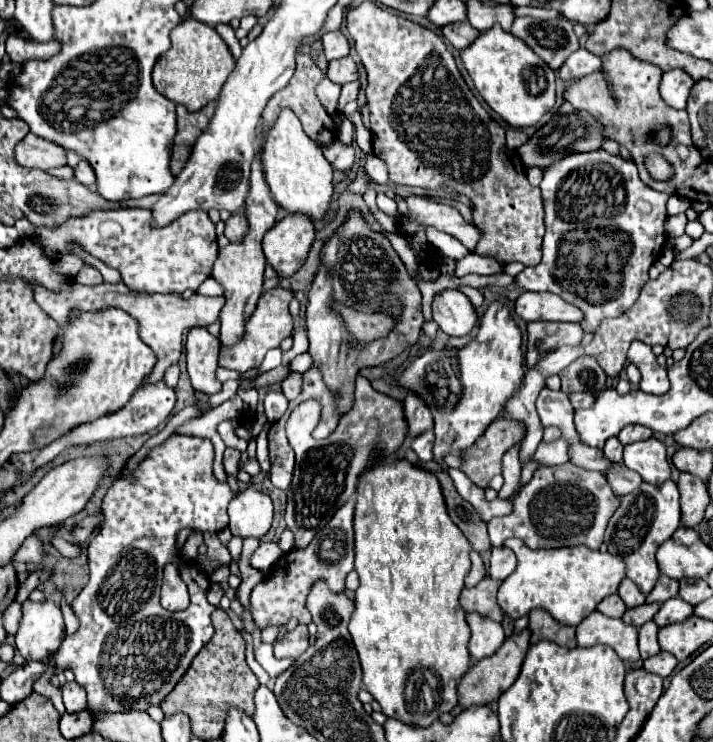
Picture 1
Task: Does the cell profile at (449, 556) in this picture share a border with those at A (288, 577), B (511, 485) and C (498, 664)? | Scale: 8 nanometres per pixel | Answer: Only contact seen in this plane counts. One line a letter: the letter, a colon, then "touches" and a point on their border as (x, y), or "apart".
A: touches (353, 532)
B: apart
C: touches (459, 682)

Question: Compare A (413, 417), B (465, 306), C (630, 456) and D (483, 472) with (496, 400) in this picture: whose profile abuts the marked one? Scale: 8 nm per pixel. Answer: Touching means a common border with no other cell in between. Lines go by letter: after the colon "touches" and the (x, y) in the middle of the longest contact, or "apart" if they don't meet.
A: touches (426, 404)
B: touches (475, 327)
C: apart
D: touches (482, 433)

